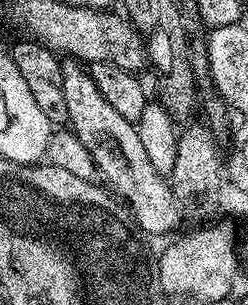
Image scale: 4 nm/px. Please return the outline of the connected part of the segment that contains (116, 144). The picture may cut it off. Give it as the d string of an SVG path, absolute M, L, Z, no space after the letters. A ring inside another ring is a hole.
M68 57L61 62L60 68L71 134L76 135L90 153L92 163L107 190L126 204L133 224L145 236L164 235L167 231L174 230L180 223L180 215L176 212L178 204L172 196L169 180L159 175L154 165L150 165L146 149L142 149L142 140L138 137L135 123L126 121L126 117L121 117L111 108L83 62Z

